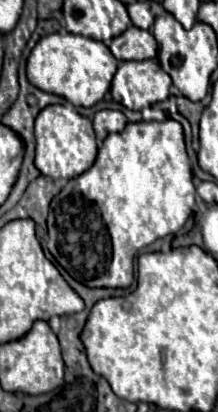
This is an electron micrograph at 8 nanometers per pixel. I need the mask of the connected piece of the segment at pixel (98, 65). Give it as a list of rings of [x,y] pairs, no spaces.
[[[50,33],[42,37],[32,49],[26,65],[26,75],[32,85],[46,93],[60,95],[74,105],[92,107],[110,89],[110,81],[116,73],[118,59],[102,41],[94,41],[74,33]]]

